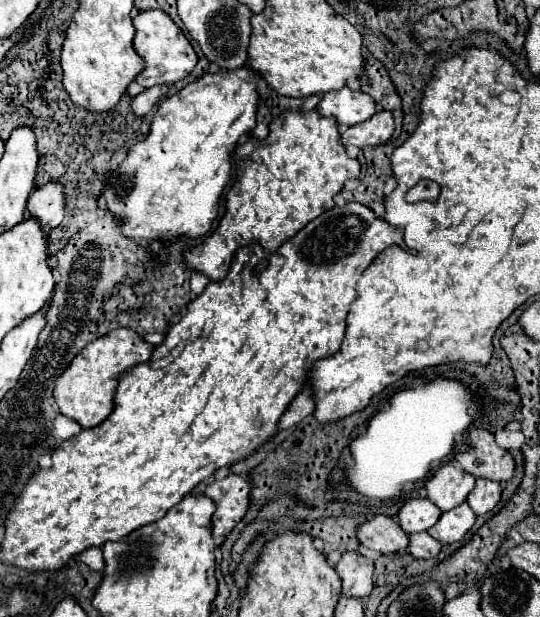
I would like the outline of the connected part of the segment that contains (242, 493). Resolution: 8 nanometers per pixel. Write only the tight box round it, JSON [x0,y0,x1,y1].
[204,473,250,537]

